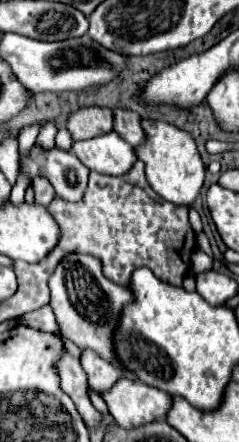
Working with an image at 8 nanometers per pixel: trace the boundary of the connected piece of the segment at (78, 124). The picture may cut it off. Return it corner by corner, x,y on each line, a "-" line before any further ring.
86,107
74,111
72,117
68,117
66,129
70,131
74,141
80,141
80,139
92,139
110,133
112,125
114,125
114,113
110,109

